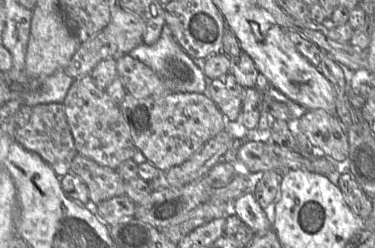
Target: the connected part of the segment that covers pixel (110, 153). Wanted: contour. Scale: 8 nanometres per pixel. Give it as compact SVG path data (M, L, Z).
M90 74L73 80L63 105L79 154L111 169L133 157L136 147L119 105L113 102L106 90L100 89L95 84Z

